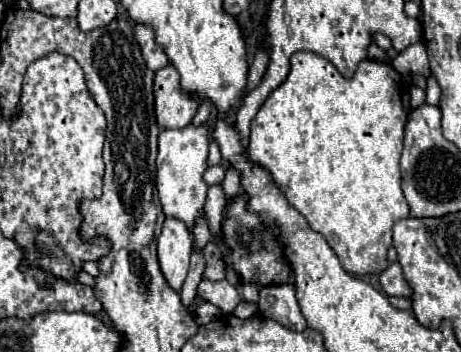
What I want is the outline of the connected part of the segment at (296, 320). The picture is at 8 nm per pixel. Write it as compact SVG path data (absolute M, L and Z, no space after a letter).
M275 285L263 287L259 291L259 311L267 319L281 323L291 331L305 331L307 323L297 303L293 285Z

